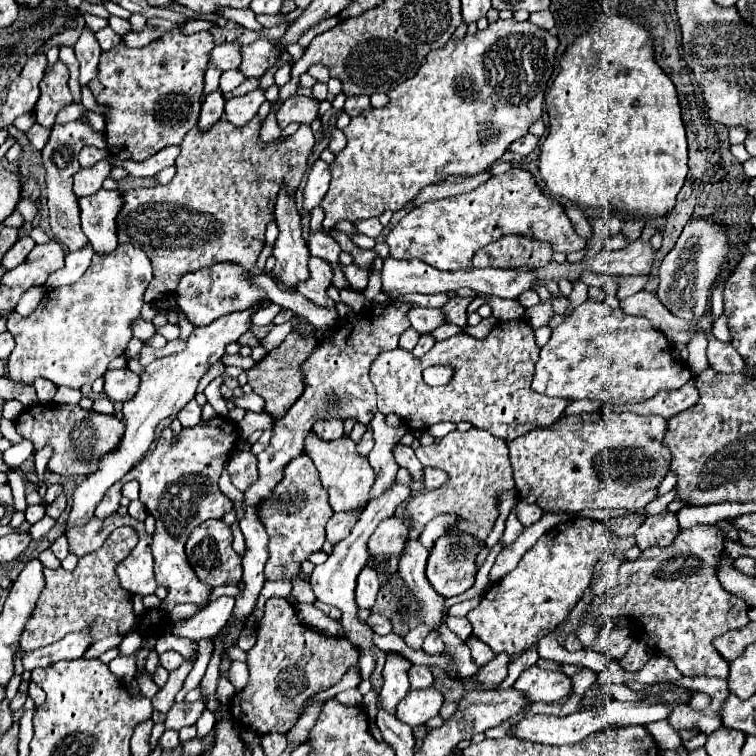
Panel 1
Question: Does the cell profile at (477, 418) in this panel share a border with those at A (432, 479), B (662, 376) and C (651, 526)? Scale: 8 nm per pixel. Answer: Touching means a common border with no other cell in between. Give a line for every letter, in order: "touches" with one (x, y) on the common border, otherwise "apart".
A: apart
B: touches (537, 391)
C: apart

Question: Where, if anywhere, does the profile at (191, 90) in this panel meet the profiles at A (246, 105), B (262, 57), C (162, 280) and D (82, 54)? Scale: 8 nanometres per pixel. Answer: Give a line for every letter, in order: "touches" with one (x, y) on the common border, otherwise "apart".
A: apart
B: apart
C: touches (187, 133)
D: touches (98, 70)

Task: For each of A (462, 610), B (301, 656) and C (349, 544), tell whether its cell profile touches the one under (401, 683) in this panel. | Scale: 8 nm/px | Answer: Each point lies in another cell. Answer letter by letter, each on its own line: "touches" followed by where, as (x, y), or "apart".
A: apart
B: apart
C: touches (381, 673)

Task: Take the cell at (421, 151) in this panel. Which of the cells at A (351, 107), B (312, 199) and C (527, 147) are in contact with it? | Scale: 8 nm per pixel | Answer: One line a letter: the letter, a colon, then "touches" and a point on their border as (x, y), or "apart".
A: touches (362, 112)
B: touches (328, 186)
C: touches (518, 140)

